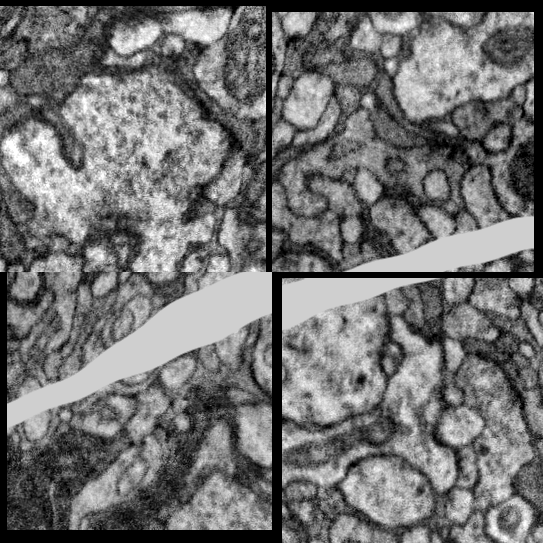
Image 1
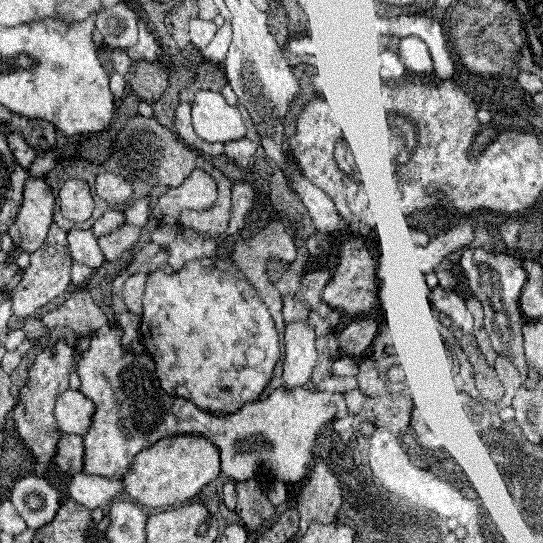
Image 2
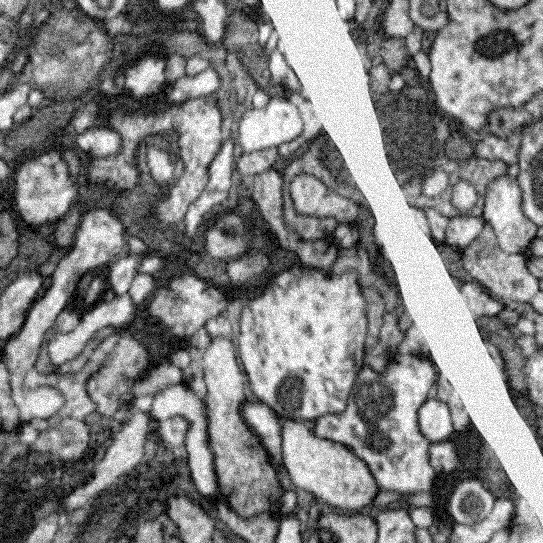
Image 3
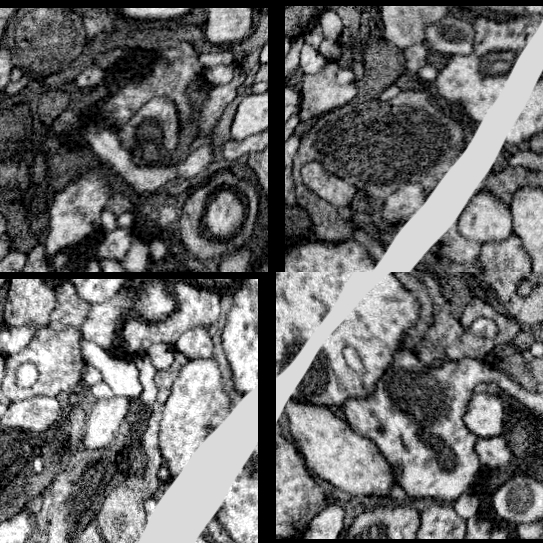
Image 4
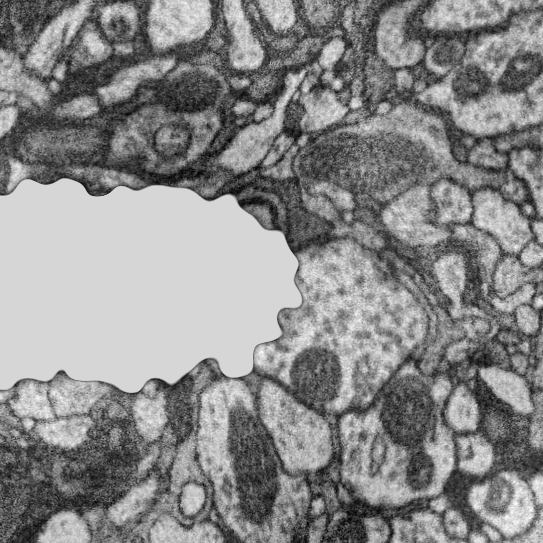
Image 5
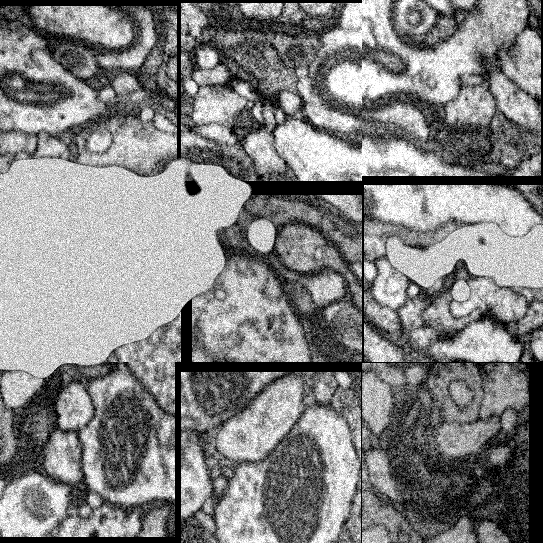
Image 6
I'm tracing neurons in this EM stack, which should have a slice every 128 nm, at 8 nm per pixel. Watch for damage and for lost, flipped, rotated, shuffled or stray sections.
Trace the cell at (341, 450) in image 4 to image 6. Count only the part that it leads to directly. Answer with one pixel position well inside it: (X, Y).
(250, 437)

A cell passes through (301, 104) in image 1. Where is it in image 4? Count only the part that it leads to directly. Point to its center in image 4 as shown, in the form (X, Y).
(254, 114)

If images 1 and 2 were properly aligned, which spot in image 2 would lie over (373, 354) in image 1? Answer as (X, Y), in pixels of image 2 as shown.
(168, 339)

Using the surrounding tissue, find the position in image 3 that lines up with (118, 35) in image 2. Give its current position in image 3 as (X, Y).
(418, 9)

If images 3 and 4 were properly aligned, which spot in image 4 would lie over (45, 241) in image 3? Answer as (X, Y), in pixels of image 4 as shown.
(17, 224)

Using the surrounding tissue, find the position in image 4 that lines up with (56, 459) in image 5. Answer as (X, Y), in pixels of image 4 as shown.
(20, 448)

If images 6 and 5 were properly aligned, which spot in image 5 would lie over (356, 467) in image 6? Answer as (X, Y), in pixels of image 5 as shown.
(196, 456)

